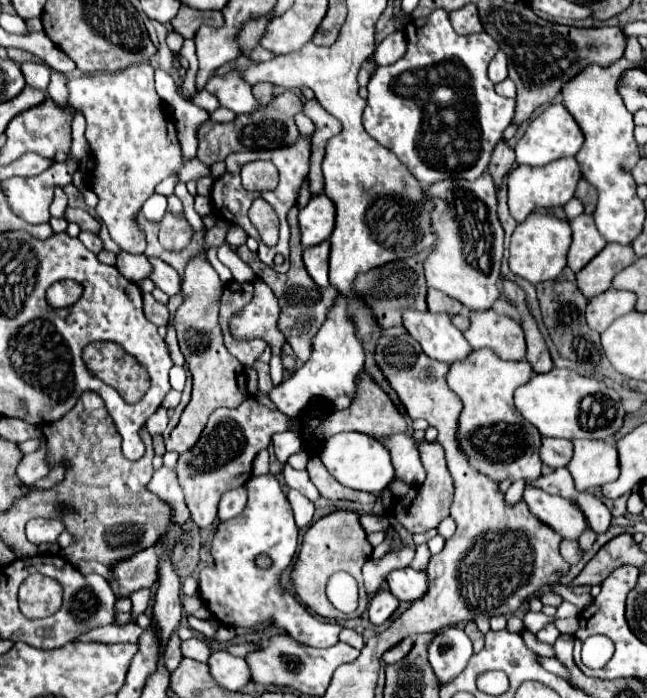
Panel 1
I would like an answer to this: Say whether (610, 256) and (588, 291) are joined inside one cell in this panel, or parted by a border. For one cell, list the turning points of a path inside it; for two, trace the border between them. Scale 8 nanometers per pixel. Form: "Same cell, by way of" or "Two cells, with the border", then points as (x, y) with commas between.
Same cell, by way of (603, 276)

